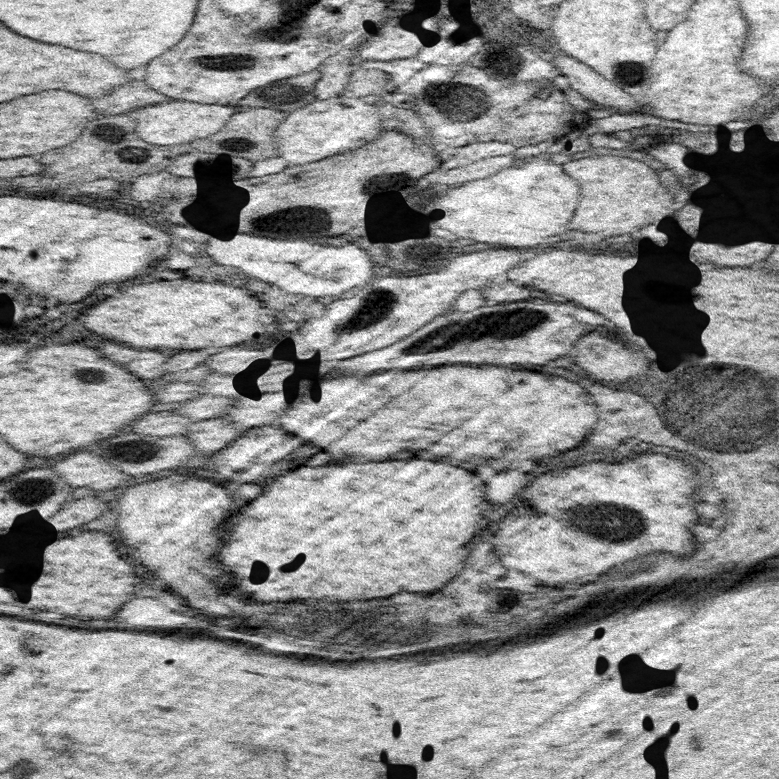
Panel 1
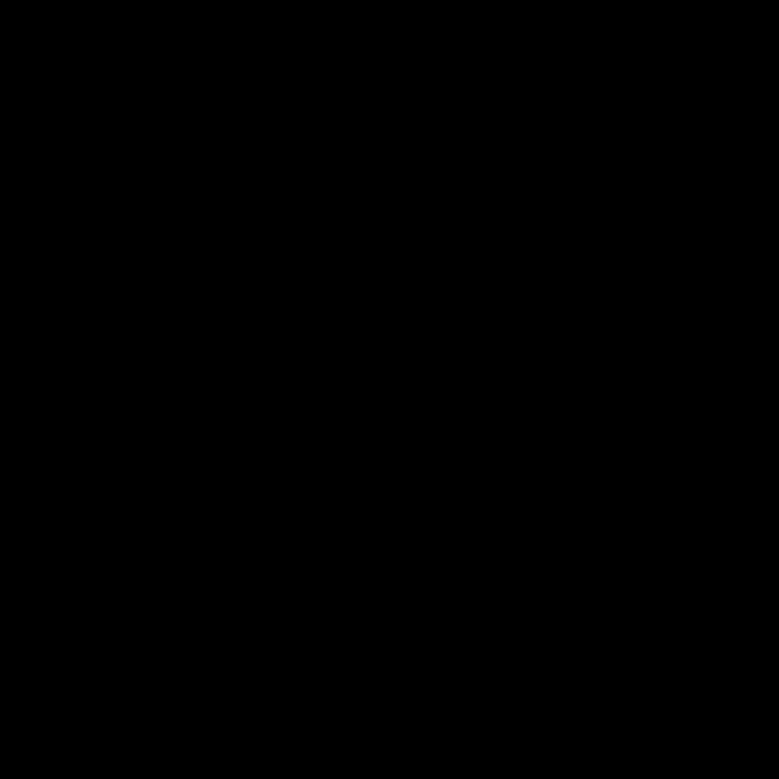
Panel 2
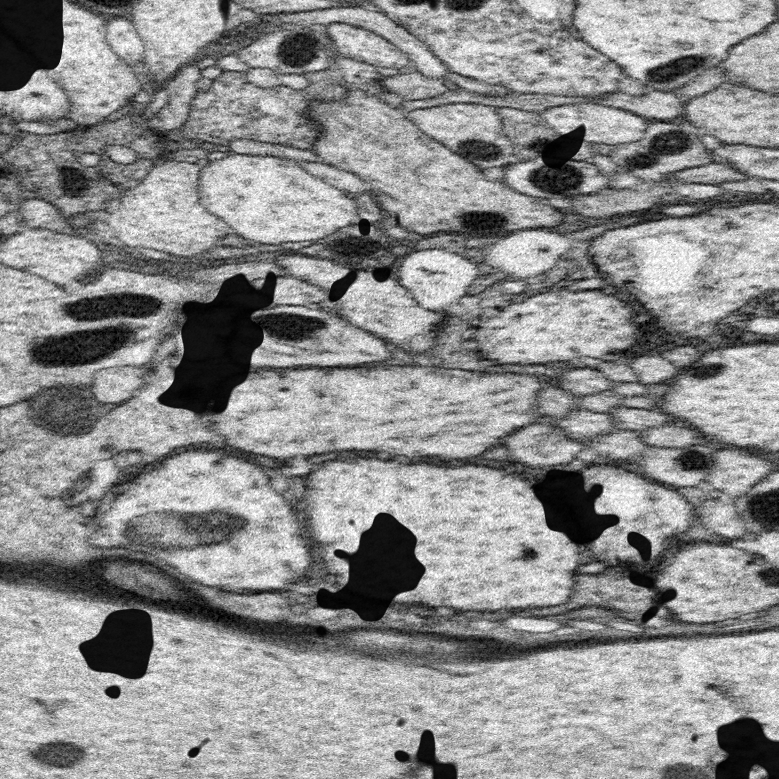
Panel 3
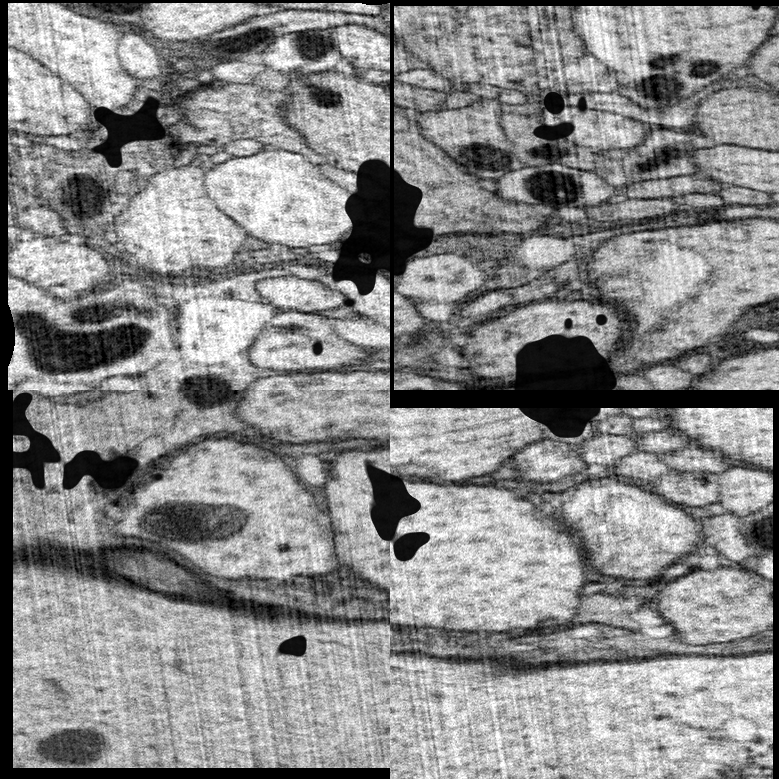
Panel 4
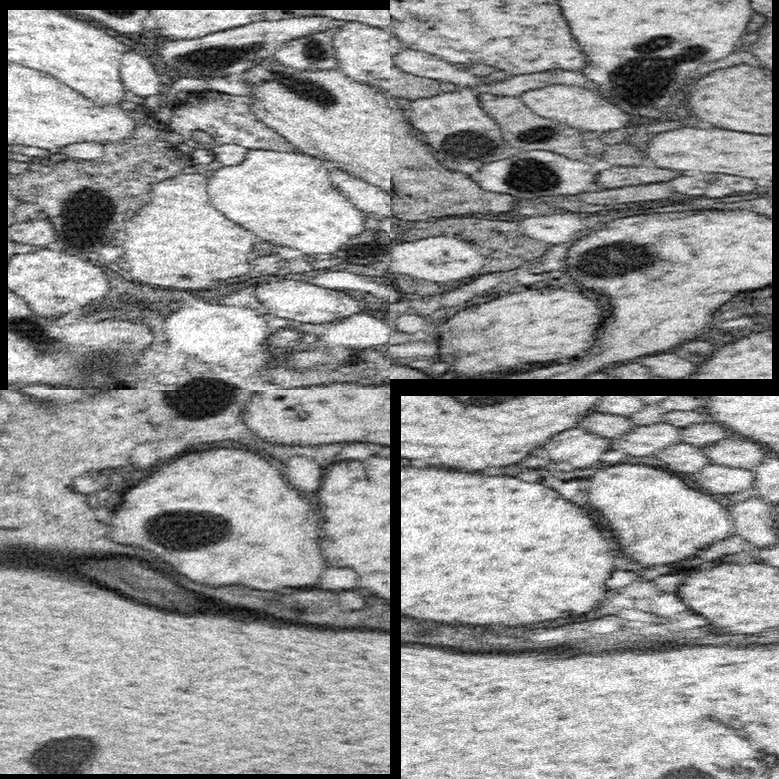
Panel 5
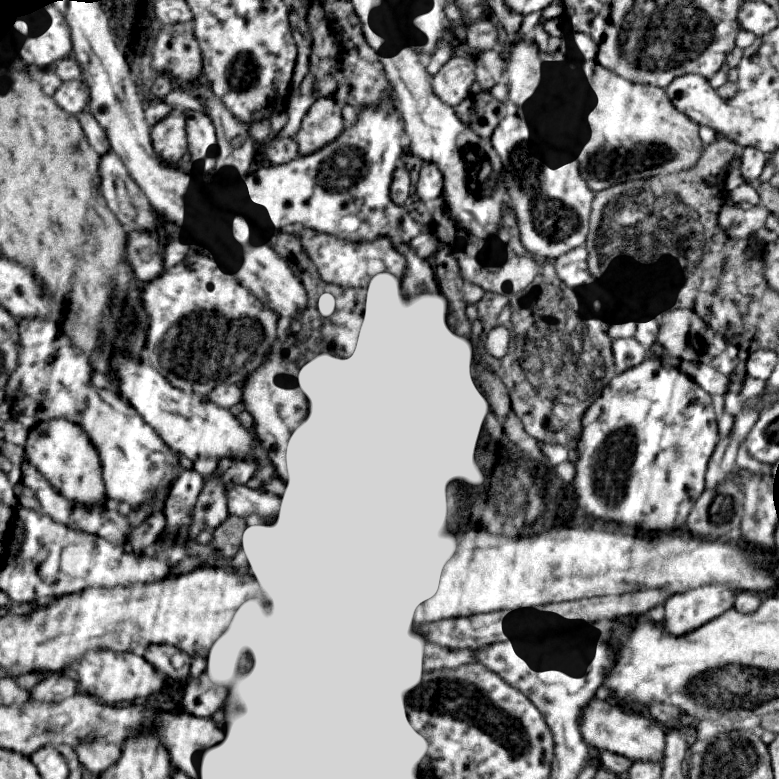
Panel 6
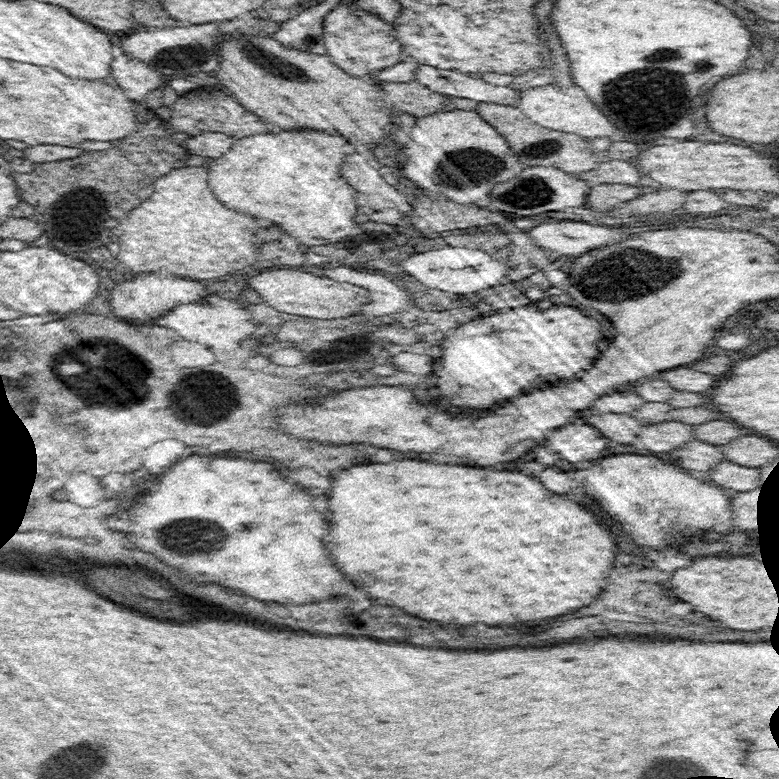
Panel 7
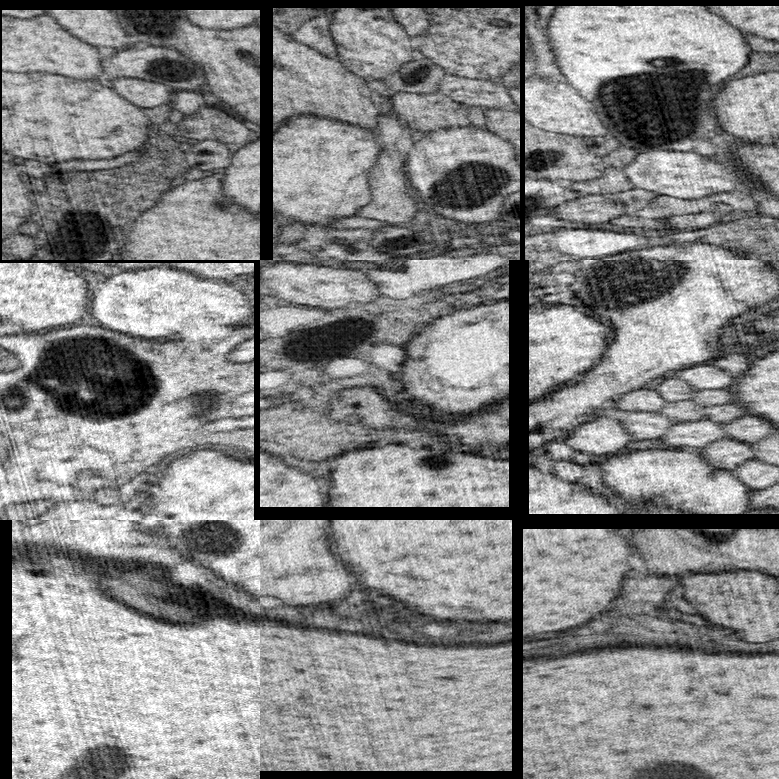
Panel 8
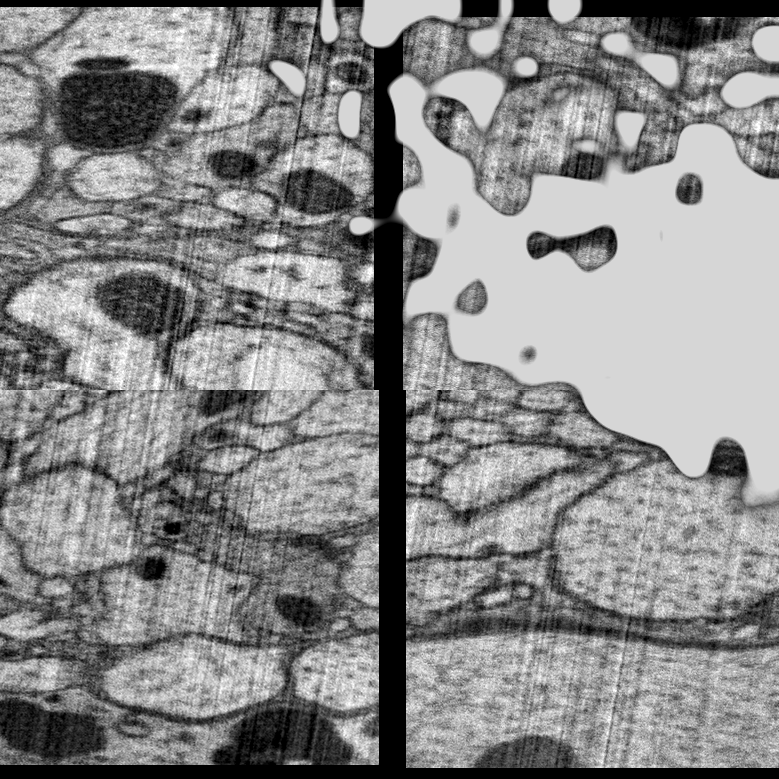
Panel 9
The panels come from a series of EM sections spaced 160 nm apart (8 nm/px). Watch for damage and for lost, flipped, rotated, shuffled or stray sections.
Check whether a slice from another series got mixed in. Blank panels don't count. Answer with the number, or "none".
6

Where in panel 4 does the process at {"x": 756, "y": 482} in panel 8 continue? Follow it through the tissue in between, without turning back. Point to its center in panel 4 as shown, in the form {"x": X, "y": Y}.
{"x": 699, "y": 490}

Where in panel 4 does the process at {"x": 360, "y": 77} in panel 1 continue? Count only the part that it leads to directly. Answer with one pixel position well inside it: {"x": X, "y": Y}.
{"x": 405, "y": 95}

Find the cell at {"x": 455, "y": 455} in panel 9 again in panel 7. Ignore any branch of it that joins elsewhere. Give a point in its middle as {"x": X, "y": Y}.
{"x": 697, "y": 455}

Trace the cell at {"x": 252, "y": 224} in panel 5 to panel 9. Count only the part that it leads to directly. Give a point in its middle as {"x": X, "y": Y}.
{"x": 70, "y": 522}

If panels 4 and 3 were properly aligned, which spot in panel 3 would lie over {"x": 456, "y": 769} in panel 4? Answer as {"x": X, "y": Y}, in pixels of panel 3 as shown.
{"x": 462, "y": 751}

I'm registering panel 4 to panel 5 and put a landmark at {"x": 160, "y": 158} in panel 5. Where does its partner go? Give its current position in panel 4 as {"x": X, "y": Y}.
{"x": 160, "y": 152}

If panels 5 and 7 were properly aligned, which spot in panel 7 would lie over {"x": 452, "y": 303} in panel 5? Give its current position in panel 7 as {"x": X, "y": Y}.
{"x": 460, "y": 314}

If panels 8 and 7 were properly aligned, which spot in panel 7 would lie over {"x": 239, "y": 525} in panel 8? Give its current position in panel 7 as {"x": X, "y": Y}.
{"x": 227, "y": 526}

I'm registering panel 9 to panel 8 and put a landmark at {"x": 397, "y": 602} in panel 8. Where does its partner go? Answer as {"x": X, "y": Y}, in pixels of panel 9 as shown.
{"x": 778, "y": 600}

